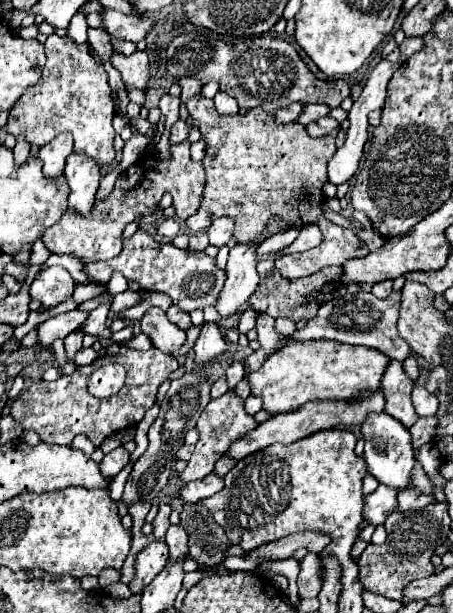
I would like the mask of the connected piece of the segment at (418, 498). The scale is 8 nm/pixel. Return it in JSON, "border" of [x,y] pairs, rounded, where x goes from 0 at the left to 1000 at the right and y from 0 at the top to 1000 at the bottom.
{"border":[[[903,794],[894,801],[881,801],[881,830],[876,834],[921,834],[921,830],[934,830],[938,824],[956,821],[960,811],[947,804],[929,804],[925,798],[916,794]]]}

